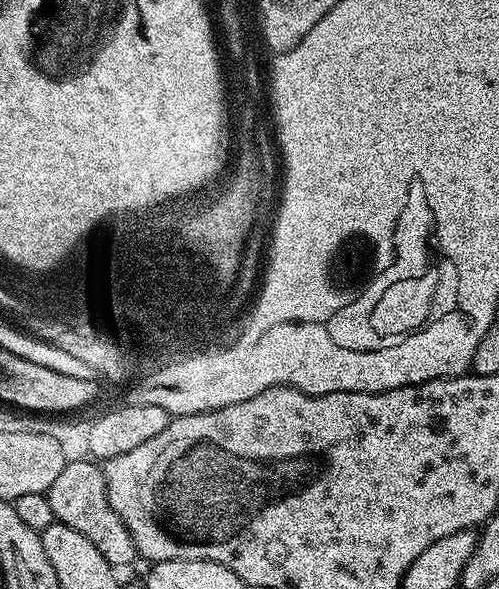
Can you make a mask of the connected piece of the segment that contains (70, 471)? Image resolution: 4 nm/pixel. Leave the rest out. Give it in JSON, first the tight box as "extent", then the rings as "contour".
{"extent":[47,459,138,570],"contour":[[[70,459],[63,470],[59,470],[55,482],[51,482],[47,495],[54,521],[71,526],[71,530],[83,534],[83,538],[87,538],[87,542],[91,542],[91,546],[95,546],[95,550],[99,550],[99,554],[103,554],[103,558],[107,558],[114,569],[122,570],[132,560],[138,559],[137,547],[127,526],[119,518],[119,514],[115,514],[107,498],[104,471],[92,459],[84,459]]]}

